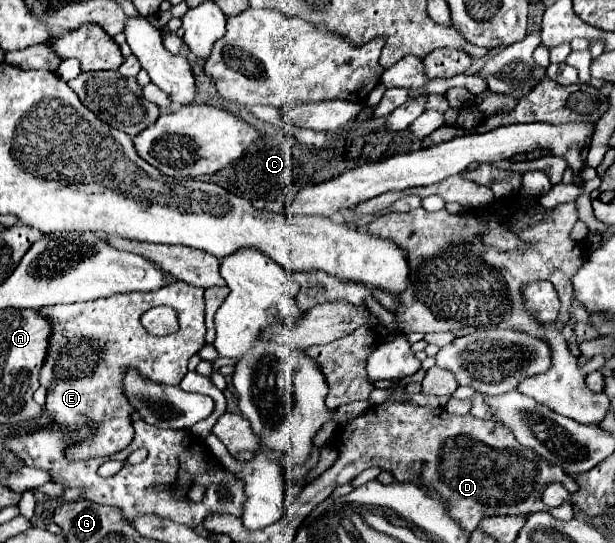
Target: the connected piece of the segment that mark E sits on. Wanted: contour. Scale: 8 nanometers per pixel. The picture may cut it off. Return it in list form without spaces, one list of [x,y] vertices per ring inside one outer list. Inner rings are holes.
[[[183,281],[153,293],[125,293],[99,301],[53,305],[43,307],[39,313],[51,323],[49,351],[39,375],[39,383],[47,387],[45,409],[51,421],[69,433],[93,425],[93,433],[87,439],[67,445],[65,459],[69,461],[113,455],[131,443],[131,413],[135,407],[129,405],[123,389],[123,377],[129,369],[139,371],[151,383],[179,385],[187,373],[189,359],[205,347],[204,289]],[[157,305],[171,305],[177,311],[177,333],[153,337],[145,331],[139,317]]]

